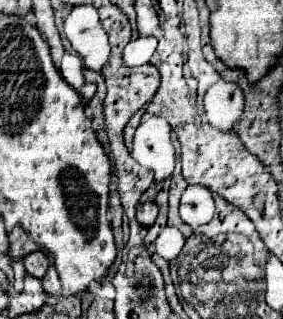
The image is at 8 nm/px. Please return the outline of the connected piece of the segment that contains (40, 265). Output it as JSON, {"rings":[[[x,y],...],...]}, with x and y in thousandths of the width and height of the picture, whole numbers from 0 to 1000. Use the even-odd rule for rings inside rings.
{"rings":[[[117,790],[117,796],[102,796],[102,803],[81,809],[81,828],[88,828],[88,846],[95,846],[102,865],[152,871],[152,859],[173,840],[173,809],[152,790]]]}

